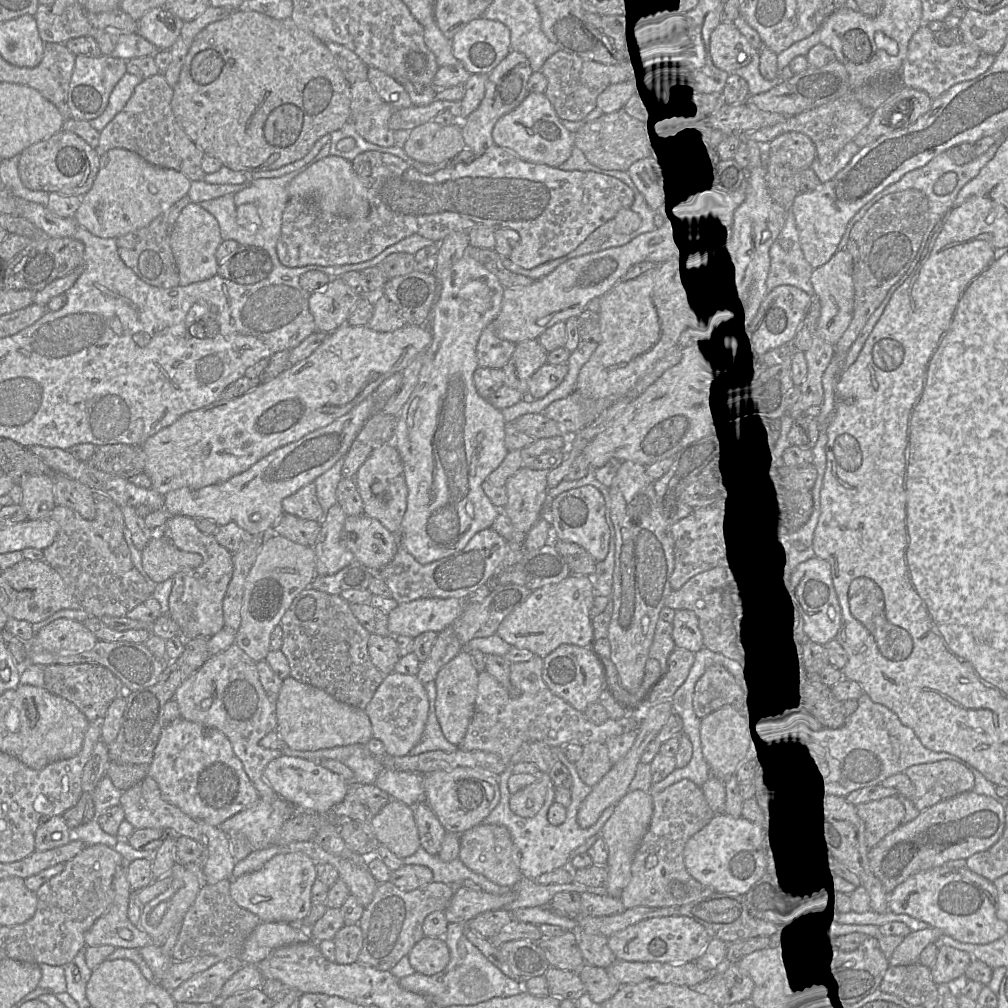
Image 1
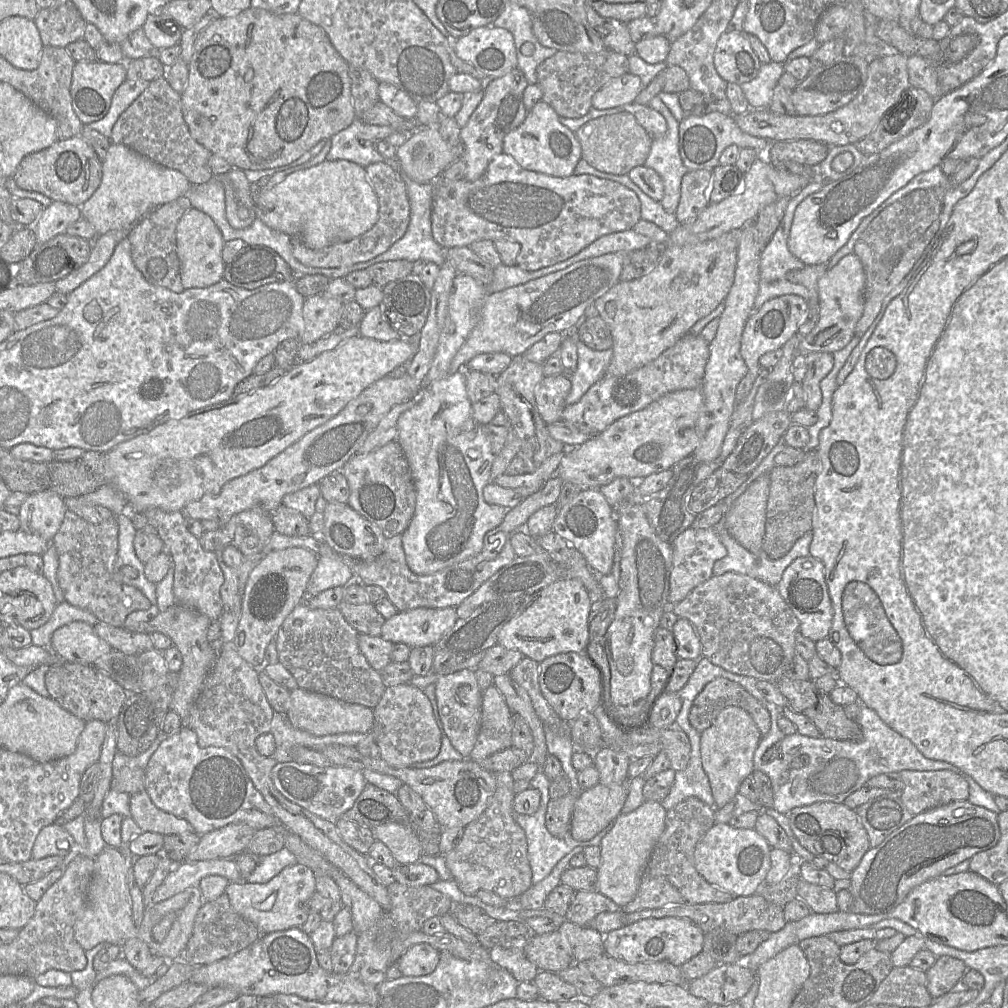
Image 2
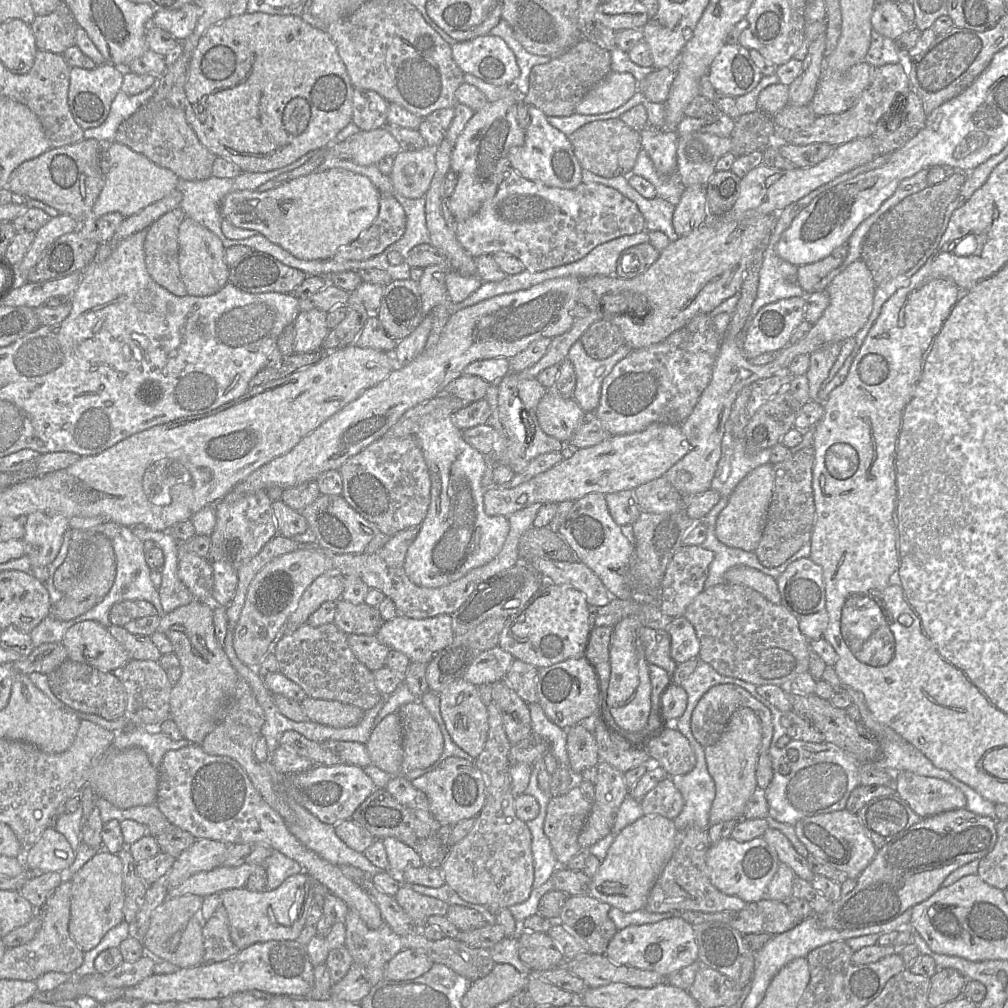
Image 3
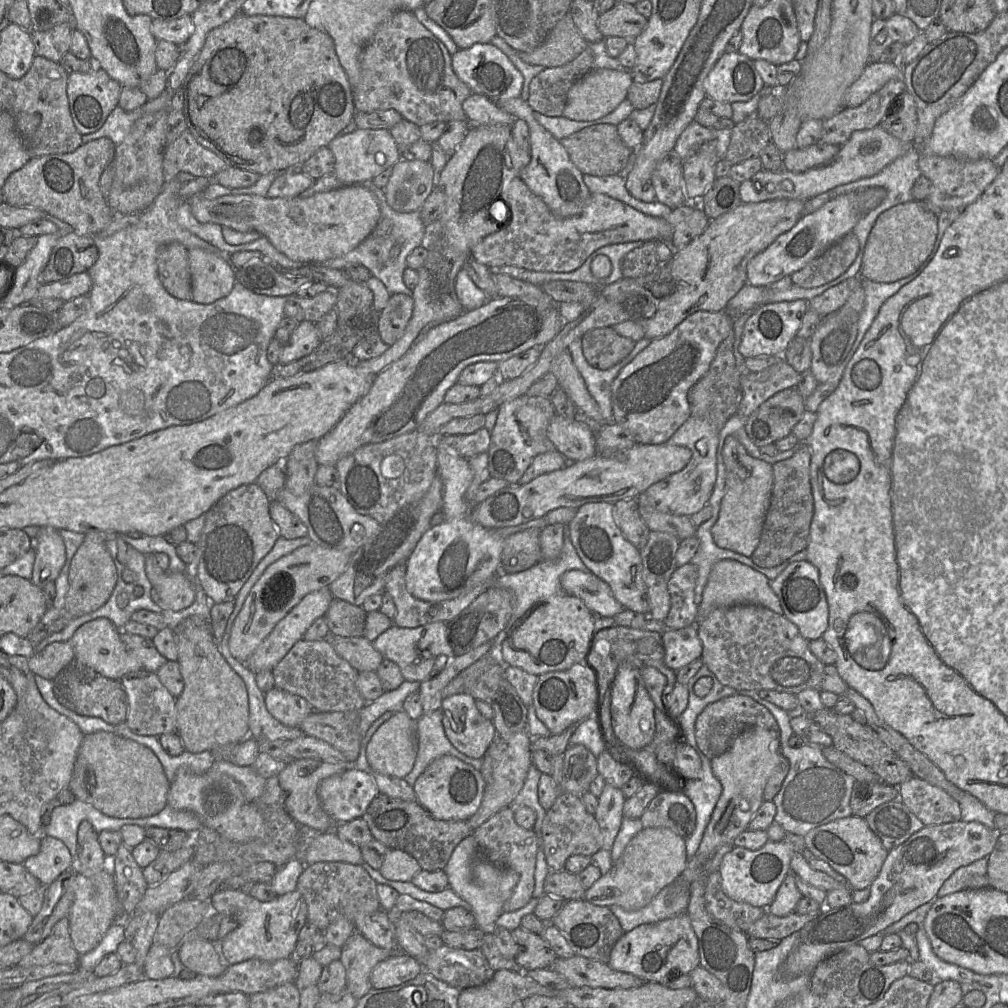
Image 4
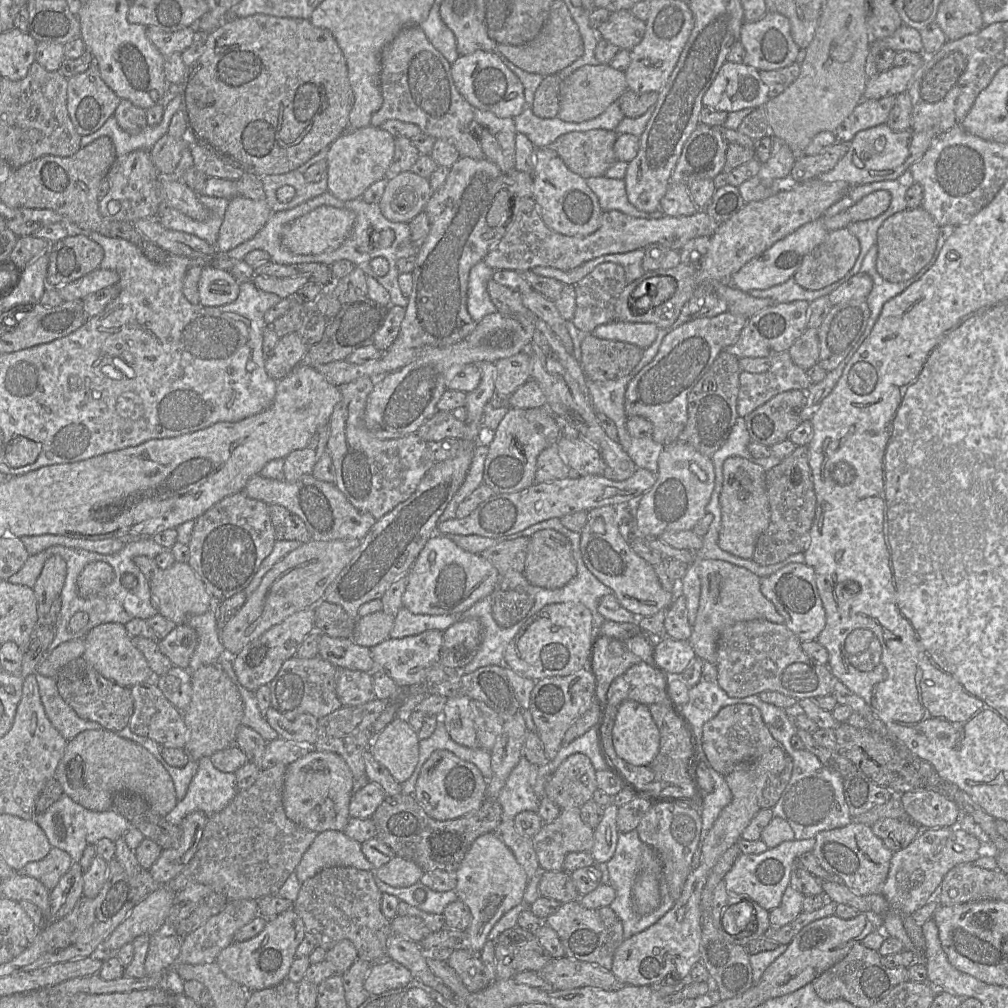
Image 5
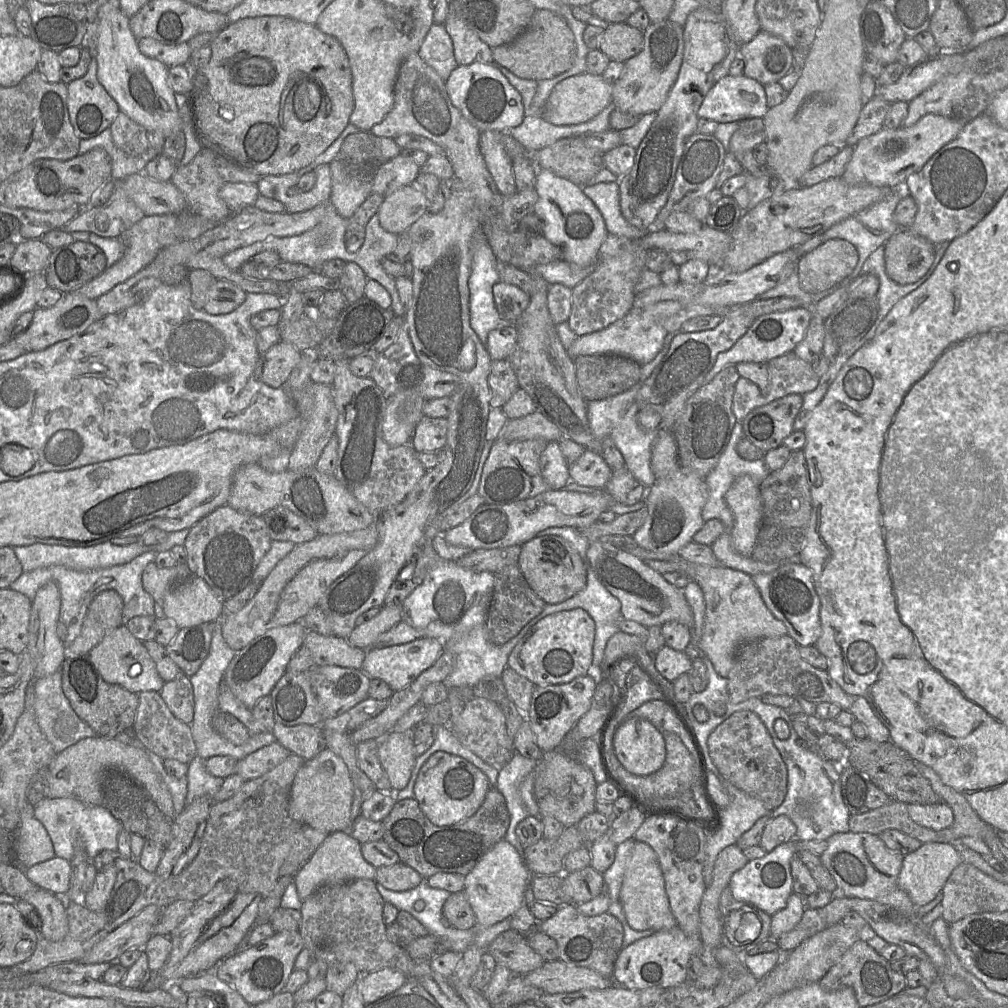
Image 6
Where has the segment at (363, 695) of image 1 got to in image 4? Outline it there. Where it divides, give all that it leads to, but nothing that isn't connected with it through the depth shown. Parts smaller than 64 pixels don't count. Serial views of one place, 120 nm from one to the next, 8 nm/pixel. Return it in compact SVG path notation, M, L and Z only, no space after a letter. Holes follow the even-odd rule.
M328 637L316 641L302 638L272 672L276 688L303 697L314 711L359 711L367 704L356 688L359 672L336 653Z

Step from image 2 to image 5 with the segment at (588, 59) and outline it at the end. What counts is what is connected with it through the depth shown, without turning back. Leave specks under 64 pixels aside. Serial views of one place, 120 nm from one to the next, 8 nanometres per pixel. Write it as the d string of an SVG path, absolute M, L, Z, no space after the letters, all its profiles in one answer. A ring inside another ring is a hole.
M558 74L544 76L535 91L530 109L541 118L555 118L559 112L559 92L562 79Z

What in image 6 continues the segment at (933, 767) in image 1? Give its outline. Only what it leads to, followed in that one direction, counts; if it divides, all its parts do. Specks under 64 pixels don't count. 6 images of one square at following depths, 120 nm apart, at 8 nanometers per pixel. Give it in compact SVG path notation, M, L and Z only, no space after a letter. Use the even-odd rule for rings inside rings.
M943 801L934 804L907 803L907 809L915 823L934 830L945 829L954 820L952 808Z

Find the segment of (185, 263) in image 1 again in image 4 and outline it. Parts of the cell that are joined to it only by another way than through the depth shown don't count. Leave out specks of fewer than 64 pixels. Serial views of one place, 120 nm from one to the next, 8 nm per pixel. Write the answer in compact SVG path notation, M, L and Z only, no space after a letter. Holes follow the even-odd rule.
M200 248L187 250L192 300L210 304L227 296L236 282L235 268L228 258Z

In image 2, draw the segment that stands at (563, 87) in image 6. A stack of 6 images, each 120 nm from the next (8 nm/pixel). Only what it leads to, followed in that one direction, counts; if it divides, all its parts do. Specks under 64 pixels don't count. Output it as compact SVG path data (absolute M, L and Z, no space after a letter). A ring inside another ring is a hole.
M631 73L612 78L592 97L592 107L608 109L631 106L642 90L640 78Z

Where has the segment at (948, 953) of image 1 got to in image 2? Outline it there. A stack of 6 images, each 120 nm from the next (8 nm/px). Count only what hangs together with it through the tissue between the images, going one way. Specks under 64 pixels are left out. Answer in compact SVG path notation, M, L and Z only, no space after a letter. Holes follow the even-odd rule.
M940 956L926 971L927 989L934 998L939 998L962 985L968 967L960 959Z

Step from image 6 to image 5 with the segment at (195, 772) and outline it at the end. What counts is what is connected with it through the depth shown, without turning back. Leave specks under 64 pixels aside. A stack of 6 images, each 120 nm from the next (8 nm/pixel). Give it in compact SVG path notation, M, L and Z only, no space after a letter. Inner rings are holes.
M204 756L198 760L198 770L185 797L164 818L171 824L180 825L194 811L211 816L223 810L237 792L235 773L218 770L210 757Z

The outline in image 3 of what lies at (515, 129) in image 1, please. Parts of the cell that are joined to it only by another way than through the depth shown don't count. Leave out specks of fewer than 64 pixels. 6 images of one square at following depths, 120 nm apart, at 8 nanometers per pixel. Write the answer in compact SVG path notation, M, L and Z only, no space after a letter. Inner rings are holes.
M528 105L530 123L525 130L522 146L513 147L508 153L510 165L524 178L546 186L572 189L581 182L582 168L578 162L568 136L553 127L547 116L537 107Z

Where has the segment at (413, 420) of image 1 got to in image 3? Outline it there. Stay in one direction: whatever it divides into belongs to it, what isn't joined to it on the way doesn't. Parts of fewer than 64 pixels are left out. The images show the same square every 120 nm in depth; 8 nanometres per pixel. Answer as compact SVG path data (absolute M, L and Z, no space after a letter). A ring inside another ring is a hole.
M426 414L420 419L415 434L430 474L431 498L426 517L419 525L419 532L407 550L404 570L409 579L421 587L437 588L448 585L472 569L485 565L501 551L509 532L507 517L488 516L485 513L485 490L481 483L486 469L485 455L463 439L462 431L453 424L451 417L436 419Z

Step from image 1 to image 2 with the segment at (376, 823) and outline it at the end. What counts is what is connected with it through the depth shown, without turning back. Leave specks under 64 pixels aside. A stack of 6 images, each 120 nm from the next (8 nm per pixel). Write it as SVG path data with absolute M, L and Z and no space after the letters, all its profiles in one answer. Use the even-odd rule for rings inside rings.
M391 822L371 829L375 840L384 843L397 864L417 863L422 847L414 832L407 826Z

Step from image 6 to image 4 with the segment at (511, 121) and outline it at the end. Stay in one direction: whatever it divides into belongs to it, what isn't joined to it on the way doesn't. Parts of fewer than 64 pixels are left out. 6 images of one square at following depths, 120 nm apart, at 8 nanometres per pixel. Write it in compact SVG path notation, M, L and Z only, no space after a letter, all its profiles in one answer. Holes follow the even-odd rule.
M491 42L476 43L469 48L458 49L452 55L452 67L472 93L484 95L498 106L511 98L520 97L523 75L509 58Z

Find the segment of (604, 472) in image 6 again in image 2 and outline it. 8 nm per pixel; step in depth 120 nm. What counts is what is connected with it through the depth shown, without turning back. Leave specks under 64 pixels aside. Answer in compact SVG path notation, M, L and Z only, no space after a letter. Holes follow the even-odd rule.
M559 373L544 376L537 385L534 396L537 410L546 424L562 419L565 400L571 390L570 376Z

